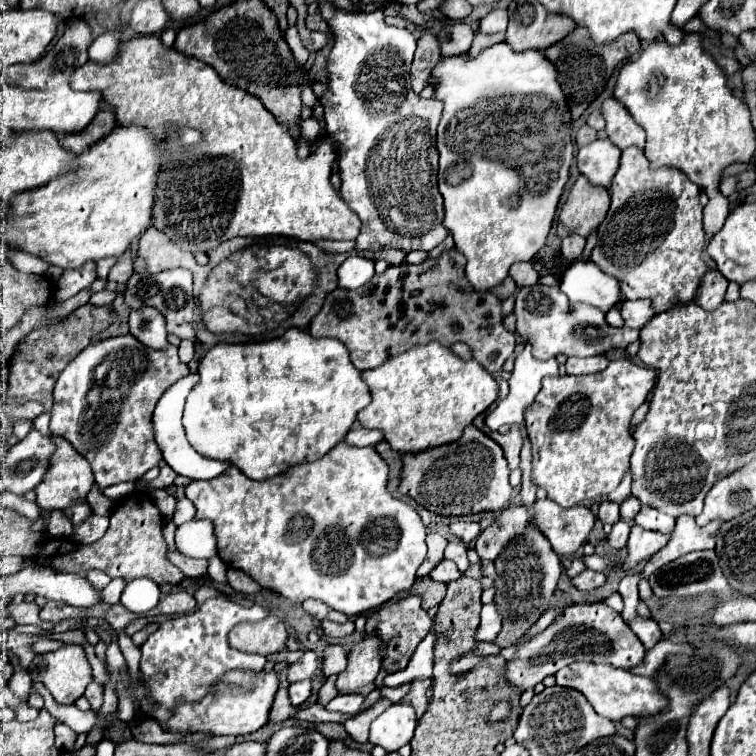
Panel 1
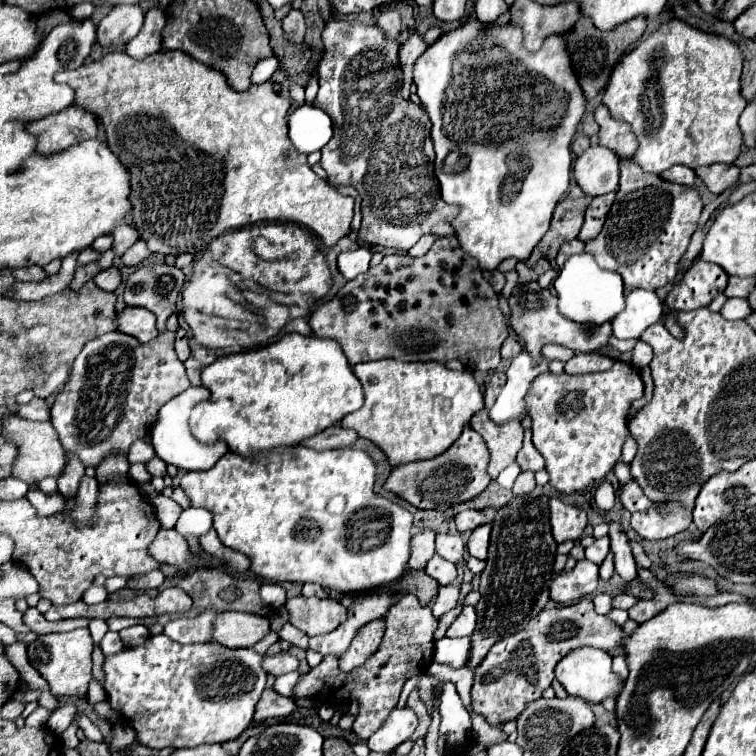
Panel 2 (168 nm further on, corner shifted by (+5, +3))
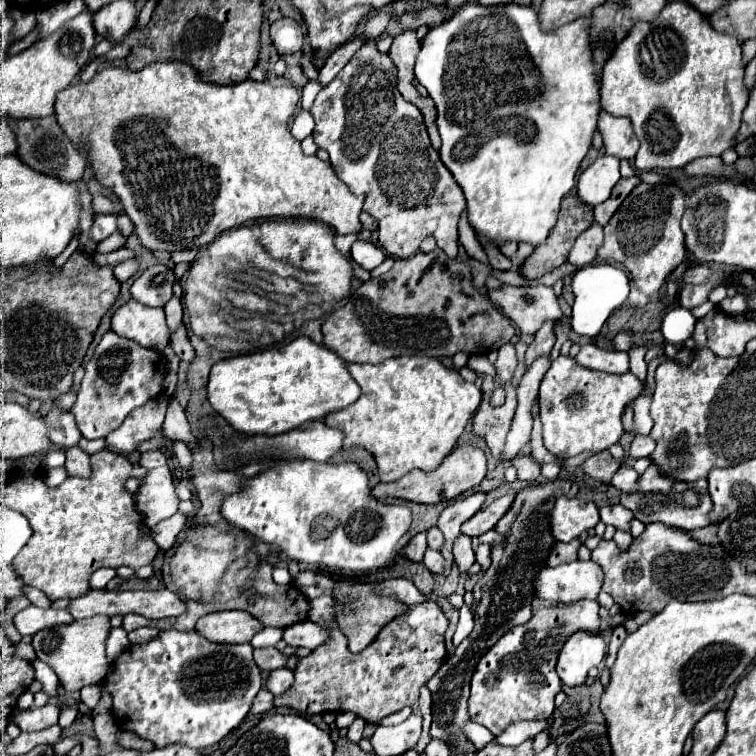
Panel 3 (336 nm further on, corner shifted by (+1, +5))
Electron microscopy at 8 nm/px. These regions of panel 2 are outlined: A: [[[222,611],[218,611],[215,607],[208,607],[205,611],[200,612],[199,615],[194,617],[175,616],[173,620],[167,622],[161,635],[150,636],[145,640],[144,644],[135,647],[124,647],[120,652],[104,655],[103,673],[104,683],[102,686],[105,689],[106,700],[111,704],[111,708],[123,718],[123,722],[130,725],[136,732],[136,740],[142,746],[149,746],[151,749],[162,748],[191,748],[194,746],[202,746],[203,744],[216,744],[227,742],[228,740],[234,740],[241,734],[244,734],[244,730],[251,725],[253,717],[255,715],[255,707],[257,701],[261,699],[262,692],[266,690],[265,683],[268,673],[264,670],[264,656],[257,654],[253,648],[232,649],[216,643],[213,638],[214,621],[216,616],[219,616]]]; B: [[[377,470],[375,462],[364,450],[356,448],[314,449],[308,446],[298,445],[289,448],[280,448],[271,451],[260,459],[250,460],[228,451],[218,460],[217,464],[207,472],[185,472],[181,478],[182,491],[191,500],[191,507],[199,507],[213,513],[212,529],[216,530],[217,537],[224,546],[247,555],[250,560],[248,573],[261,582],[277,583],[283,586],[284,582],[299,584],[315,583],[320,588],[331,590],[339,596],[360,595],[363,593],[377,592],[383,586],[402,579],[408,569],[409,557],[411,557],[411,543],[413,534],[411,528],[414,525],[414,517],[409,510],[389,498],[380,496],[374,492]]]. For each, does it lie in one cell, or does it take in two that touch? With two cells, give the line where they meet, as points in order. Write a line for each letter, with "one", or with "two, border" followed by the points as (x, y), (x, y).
A: two, border (162, 633), (170, 639), (184, 644), (215, 643)
B: one

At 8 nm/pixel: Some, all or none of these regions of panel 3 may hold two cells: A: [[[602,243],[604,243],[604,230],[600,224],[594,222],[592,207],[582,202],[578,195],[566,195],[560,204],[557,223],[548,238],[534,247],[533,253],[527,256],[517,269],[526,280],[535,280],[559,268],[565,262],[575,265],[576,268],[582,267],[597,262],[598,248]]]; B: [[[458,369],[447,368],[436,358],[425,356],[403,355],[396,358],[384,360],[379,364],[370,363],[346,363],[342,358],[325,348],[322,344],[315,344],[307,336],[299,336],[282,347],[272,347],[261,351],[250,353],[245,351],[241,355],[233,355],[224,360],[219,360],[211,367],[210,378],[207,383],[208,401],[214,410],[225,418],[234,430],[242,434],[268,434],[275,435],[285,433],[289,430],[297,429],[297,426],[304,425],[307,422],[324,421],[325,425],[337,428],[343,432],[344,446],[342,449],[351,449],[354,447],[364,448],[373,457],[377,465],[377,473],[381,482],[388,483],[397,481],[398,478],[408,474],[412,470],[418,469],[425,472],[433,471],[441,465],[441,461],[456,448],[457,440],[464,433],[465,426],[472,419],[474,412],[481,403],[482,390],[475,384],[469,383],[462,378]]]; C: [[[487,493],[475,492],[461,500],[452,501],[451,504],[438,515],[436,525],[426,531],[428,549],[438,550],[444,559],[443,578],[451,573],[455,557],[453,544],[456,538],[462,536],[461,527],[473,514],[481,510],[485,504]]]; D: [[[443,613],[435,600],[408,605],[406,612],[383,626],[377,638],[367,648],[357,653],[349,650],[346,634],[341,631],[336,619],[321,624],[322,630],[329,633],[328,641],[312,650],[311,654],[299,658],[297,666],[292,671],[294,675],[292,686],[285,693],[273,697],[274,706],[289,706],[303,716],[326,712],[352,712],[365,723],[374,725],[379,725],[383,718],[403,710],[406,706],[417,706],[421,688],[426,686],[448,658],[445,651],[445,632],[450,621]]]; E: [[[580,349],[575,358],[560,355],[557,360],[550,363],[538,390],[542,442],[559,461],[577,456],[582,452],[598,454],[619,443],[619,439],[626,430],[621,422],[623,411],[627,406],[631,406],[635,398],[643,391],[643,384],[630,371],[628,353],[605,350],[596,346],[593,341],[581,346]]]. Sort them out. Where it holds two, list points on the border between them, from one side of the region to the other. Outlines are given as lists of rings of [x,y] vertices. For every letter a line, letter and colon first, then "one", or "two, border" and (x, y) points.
A: two, border (593, 220), (574, 241), (567, 256), (568, 261)
B: two, border (346, 363), (346, 370), (360, 388), (360, 393), (351, 404), (331, 412), (324, 420)
C: two, border (437, 525), (443, 536), (443, 544), (438, 551)
D: one
E: two, border (575, 358), (581, 365), (608, 373), (620, 374), (629, 371)

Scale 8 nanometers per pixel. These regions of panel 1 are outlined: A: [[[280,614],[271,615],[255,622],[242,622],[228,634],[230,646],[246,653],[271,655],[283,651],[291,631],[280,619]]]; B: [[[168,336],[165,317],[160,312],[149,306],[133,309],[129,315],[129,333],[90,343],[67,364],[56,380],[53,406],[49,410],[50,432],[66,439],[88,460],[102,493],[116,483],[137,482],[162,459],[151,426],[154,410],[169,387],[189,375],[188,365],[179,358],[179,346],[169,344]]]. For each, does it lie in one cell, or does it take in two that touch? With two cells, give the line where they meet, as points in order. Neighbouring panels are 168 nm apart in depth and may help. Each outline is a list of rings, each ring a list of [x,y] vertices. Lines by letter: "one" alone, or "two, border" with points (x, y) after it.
A: one
B: two, border (129, 333), (143, 344), (152, 348), (158, 349), (169, 344)

